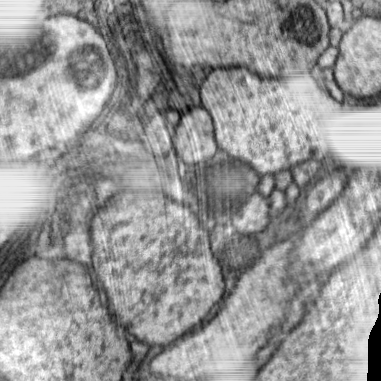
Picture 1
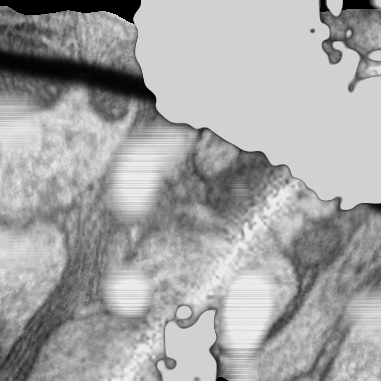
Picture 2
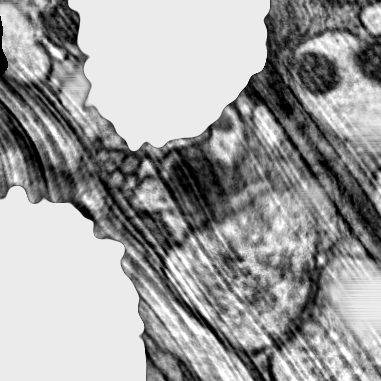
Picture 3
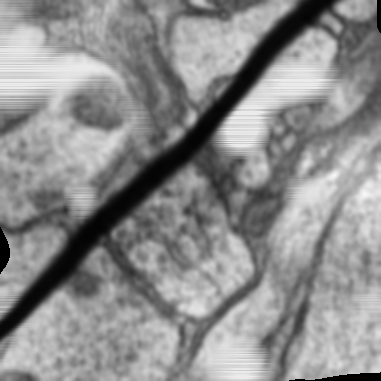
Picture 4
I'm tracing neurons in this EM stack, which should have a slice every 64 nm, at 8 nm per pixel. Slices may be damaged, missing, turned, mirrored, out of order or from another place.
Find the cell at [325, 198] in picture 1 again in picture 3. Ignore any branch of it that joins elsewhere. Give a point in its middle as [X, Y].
[83, 191]

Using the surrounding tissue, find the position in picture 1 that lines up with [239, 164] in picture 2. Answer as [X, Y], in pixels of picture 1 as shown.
[213, 161]

